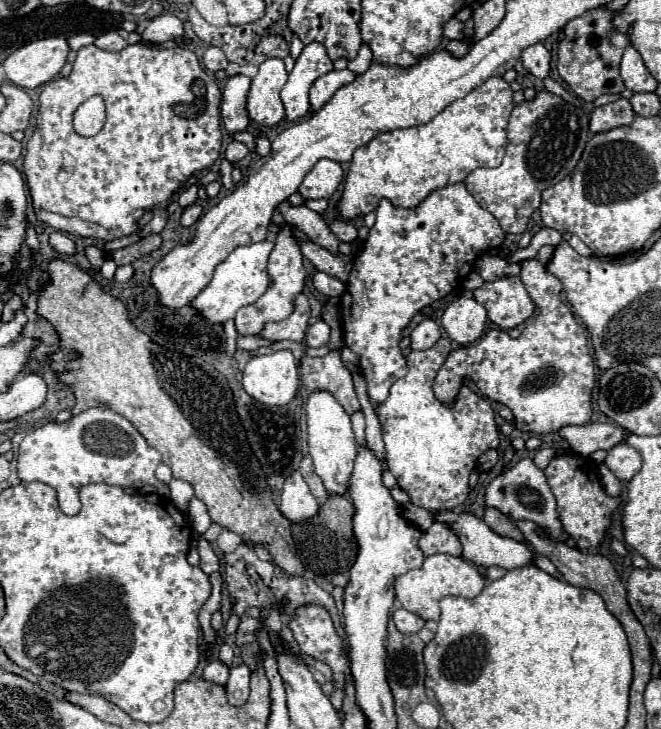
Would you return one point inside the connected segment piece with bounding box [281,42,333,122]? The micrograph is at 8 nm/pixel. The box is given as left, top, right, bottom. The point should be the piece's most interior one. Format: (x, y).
(313, 62)

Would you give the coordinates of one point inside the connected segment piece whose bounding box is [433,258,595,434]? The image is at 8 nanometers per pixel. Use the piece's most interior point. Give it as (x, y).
(545, 377)

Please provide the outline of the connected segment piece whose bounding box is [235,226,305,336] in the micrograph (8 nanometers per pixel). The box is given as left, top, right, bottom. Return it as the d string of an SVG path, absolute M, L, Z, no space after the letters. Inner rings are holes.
M283 226L281 232L275 238L275 248L273 248L273 252L269 256L267 272L269 272L269 280L271 280L267 292L257 302L253 302L249 306L243 306L237 312L237 316L235 316L235 326L237 326L237 332L241 336L259 336L267 322L281 322L281 320L285 320L293 312L293 308L295 308L293 302L295 302L297 294L305 286L303 254L299 250L297 240L293 238L293 232L291 232L289 226Z

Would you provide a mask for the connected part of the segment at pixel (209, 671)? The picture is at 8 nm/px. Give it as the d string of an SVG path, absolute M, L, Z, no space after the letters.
M215 658L215 660L211 660L211 662L205 666L203 678L209 680L209 682L215 682L215 684L225 686L225 684L227 684L227 678L229 678L229 666L225 666L219 658Z

